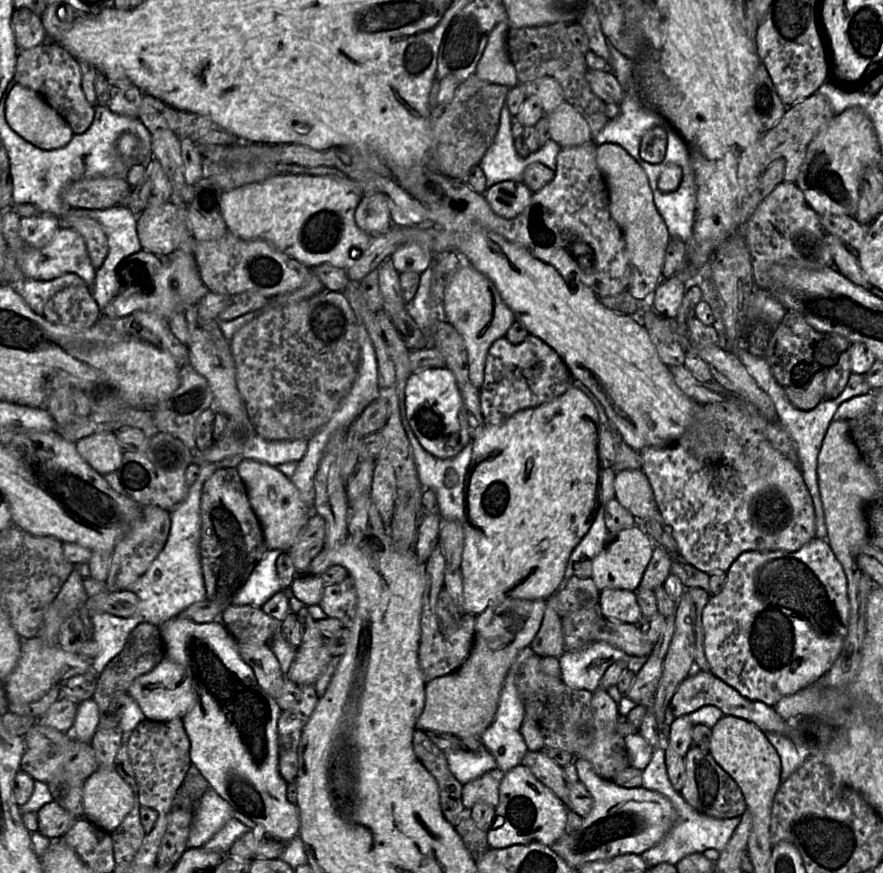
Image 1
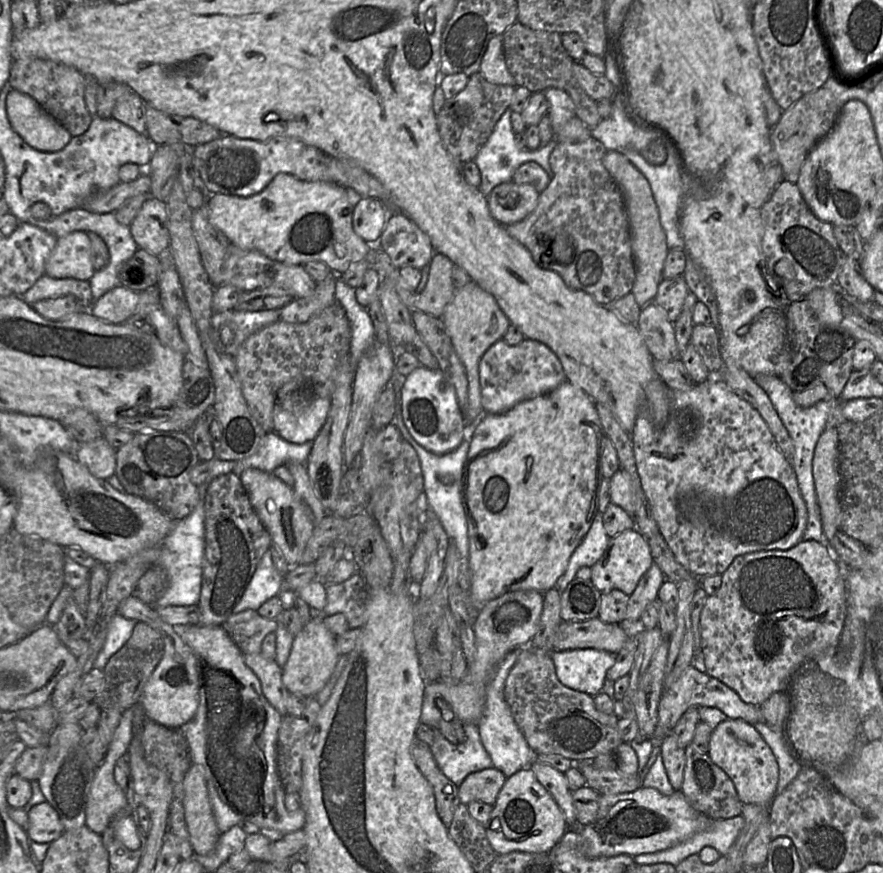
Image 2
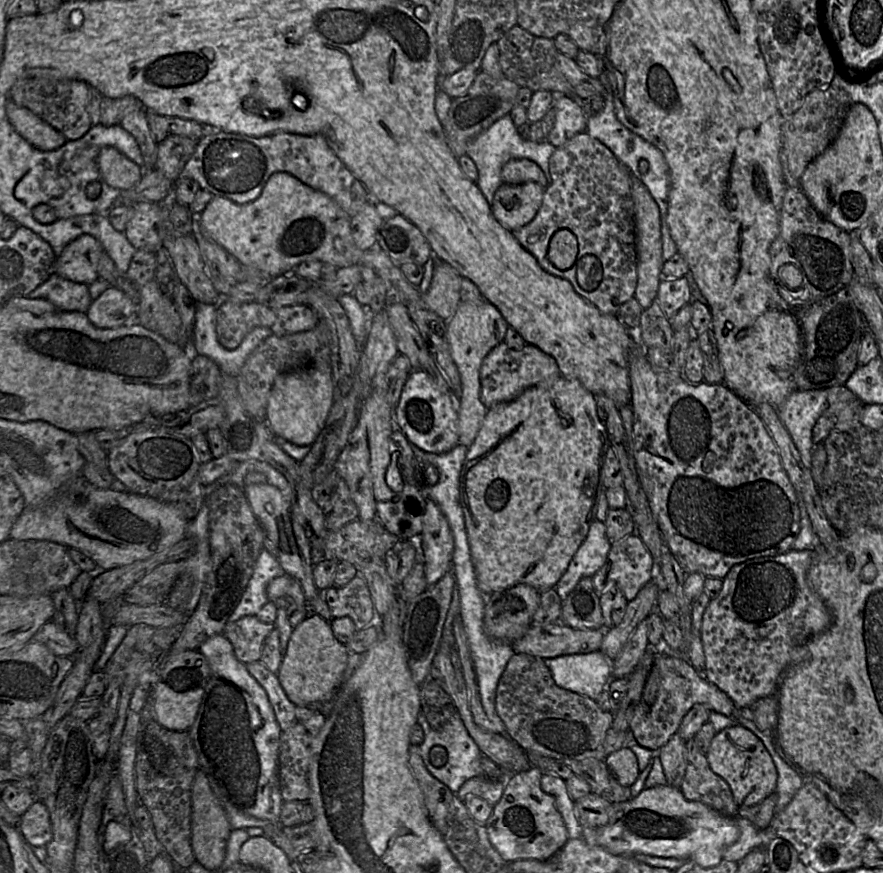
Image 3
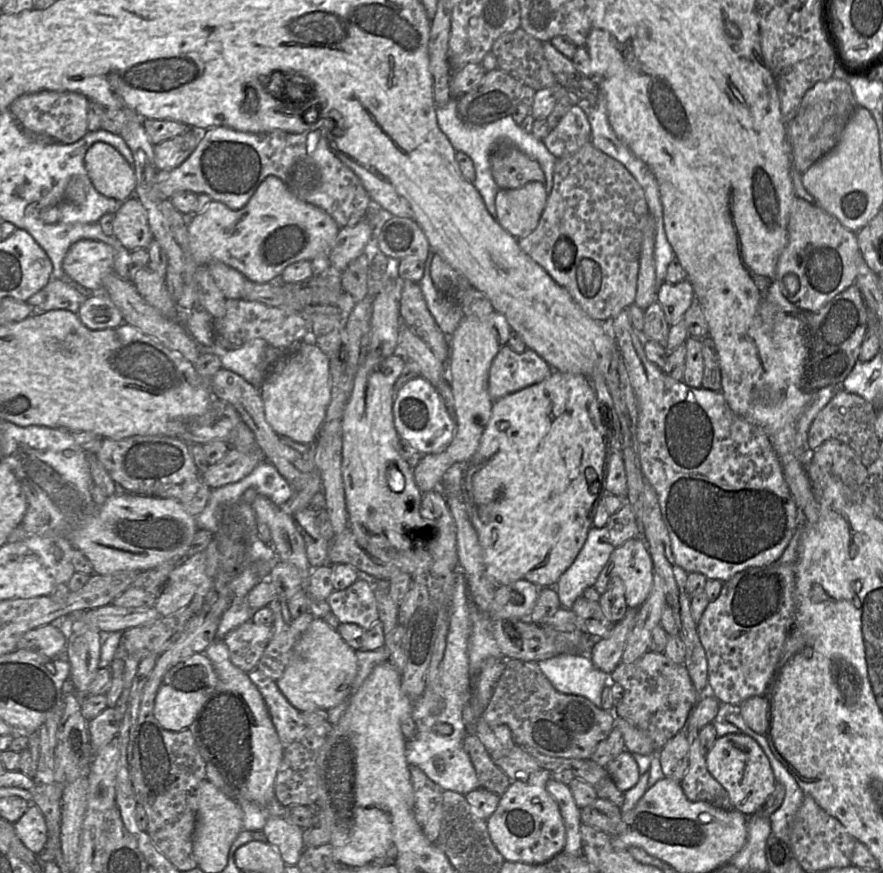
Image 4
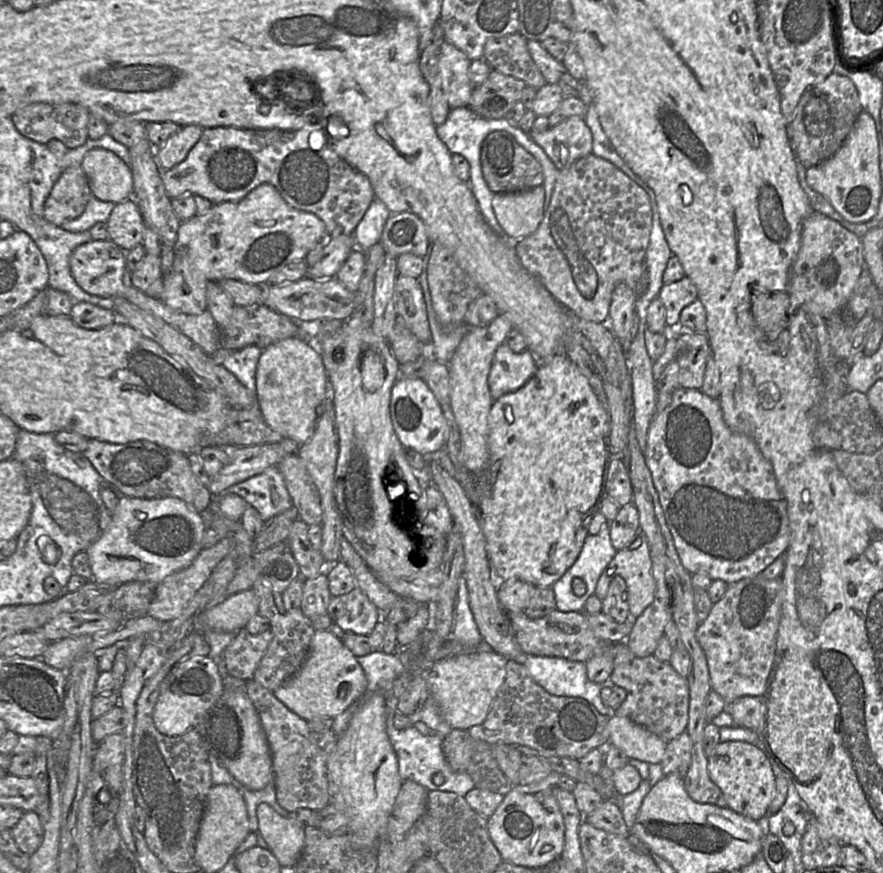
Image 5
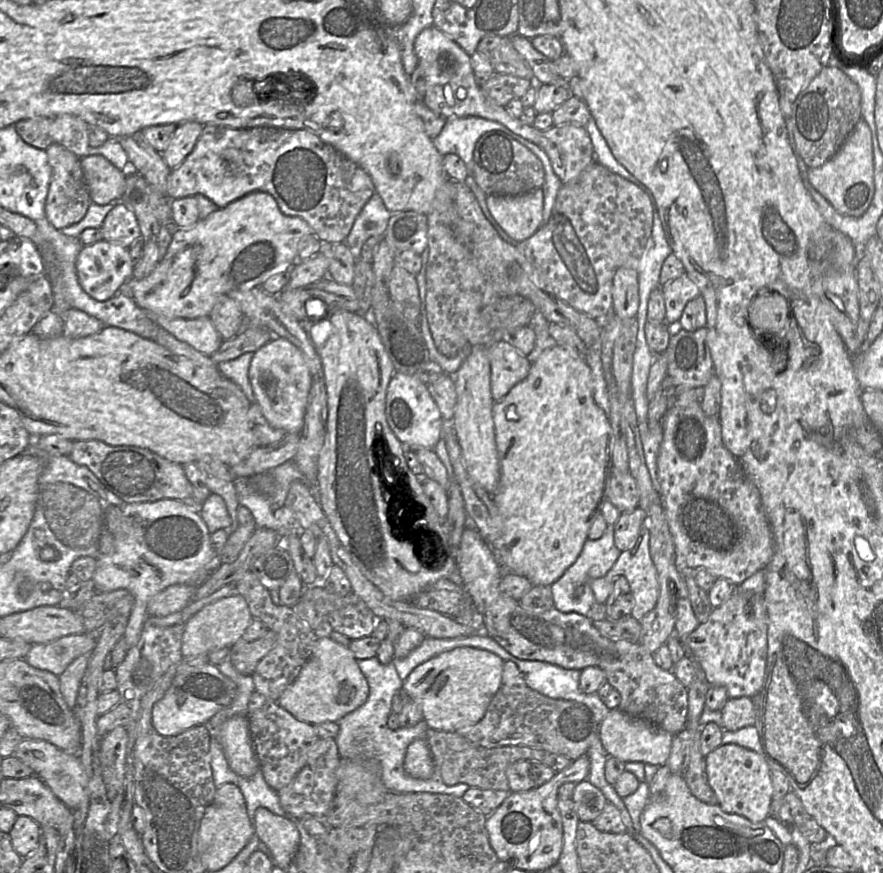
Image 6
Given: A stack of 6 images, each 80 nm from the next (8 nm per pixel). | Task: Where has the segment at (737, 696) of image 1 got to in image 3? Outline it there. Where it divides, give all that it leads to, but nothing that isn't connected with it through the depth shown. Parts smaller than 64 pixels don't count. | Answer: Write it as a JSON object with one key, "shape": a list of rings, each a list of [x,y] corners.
{"shape":[[[659,651],[654,658],[653,668],[656,668],[660,674],[656,699],[651,706],[641,700],[629,721],[629,729],[642,747],[653,751],[661,749],[678,732],[683,717],[695,704],[703,704],[711,711],[733,718],[737,707],[732,699],[710,683],[704,674],[699,674],[686,658],[668,651]]]}

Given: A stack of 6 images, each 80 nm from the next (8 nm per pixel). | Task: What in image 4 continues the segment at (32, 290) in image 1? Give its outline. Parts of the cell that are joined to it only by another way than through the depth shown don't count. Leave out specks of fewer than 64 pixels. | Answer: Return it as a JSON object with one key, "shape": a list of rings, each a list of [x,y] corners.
{"shape":[[[52,277],[44,288],[27,300],[27,303],[34,307],[34,313],[66,310],[77,314],[87,298],[74,283]]]}

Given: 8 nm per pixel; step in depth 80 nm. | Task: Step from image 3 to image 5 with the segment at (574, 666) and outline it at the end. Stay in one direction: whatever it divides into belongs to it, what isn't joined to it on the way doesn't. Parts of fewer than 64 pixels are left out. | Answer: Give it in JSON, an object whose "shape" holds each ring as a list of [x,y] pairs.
{"shape":[[[529,654],[516,656],[515,661],[523,664],[535,682],[548,693],[555,696],[583,698],[599,713],[612,716],[611,708],[601,699],[603,684],[588,679],[585,662]]]}

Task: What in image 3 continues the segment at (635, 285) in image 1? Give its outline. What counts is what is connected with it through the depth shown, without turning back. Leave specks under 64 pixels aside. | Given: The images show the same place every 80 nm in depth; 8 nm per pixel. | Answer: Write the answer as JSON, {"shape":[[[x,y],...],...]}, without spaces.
{"shape":[[[631,176],[631,191],[634,201],[635,214],[635,245],[637,252],[637,287],[635,298],[642,309],[649,308],[656,300],[659,284],[662,280],[662,257],[661,220],[659,207],[647,187],[637,177]]]}

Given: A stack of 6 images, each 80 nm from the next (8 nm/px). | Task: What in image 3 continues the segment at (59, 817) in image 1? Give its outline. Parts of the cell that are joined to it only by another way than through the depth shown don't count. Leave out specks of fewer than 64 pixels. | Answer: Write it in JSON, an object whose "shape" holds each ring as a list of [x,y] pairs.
{"shape":[[[35,801],[21,816],[18,830],[31,847],[46,846],[52,838],[49,812],[42,801]]]}

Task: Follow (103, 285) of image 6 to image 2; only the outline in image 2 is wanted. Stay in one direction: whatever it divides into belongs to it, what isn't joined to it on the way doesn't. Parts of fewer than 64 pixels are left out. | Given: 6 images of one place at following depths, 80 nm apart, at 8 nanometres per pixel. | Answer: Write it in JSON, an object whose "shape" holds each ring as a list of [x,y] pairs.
{"shape":[[[74,231],[56,240],[45,266],[45,275],[90,281],[95,270],[87,232]]]}

